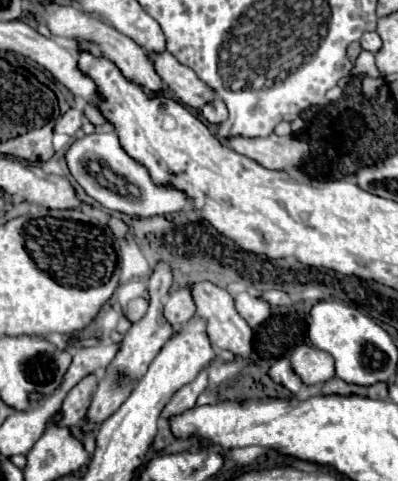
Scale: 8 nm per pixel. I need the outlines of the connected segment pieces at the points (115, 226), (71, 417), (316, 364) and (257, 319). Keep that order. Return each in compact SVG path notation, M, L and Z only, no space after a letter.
M110 216L110 218L108 218L108 226L110 226L110 230L114 232L114 236L120 238L120 240L124 240L124 236L130 232L128 224L126 224L124 220L116 218L116 216Z
M86 374L66 396L64 404L62 404L62 420L60 424L64 426L74 426L78 424L84 416L86 416L86 410L90 406L90 398L94 394L98 386L98 378L96 374Z
M308 344L294 348L290 364L292 372L302 380L304 386L318 386L334 376L334 358Z
M246 292L236 296L236 310L248 322L250 328L262 324L270 316L270 306L264 300L256 298L254 294L246 294Z

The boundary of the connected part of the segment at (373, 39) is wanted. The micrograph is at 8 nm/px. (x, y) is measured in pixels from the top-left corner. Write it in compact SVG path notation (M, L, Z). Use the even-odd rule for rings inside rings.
M366 32L366 34L362 34L360 44L362 44L362 48L364 48L364 50L378 52L378 50L380 50L380 46L382 46L382 40L380 40L378 32Z

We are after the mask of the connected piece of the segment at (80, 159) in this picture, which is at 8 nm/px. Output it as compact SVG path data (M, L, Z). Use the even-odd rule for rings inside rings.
M94 132L88 136L78 138L66 152L68 170L74 176L74 180L86 190L88 196L98 200L104 208L150 218L150 216L164 216L178 212L186 206L188 198L184 192L172 188L172 186L154 186L154 182L148 176L148 170L140 164L136 164L120 146L118 136L114 132Z

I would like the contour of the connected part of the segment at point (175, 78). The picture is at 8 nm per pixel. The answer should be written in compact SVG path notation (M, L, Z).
M150 52L148 56L154 64L156 74L162 78L166 92L172 98L180 100L190 108L202 108L204 104L214 100L214 92L210 90L210 86L206 86L194 74L194 70L182 66L170 52Z

